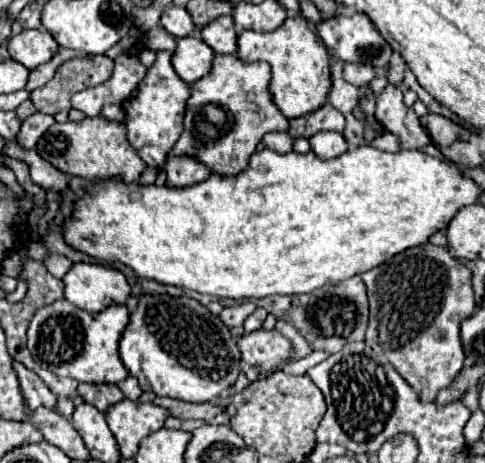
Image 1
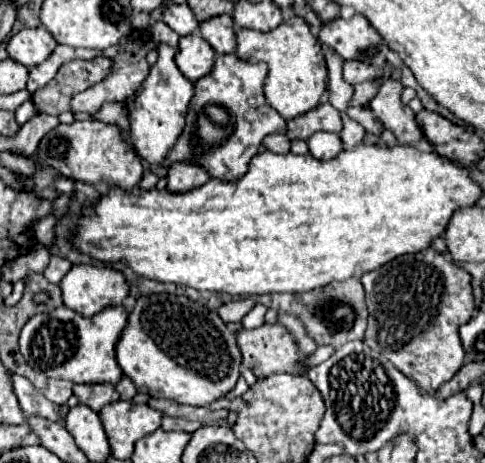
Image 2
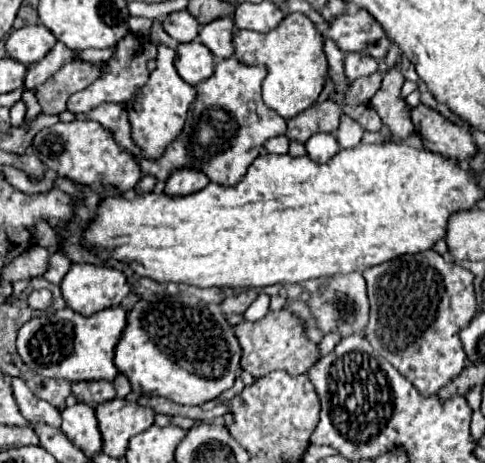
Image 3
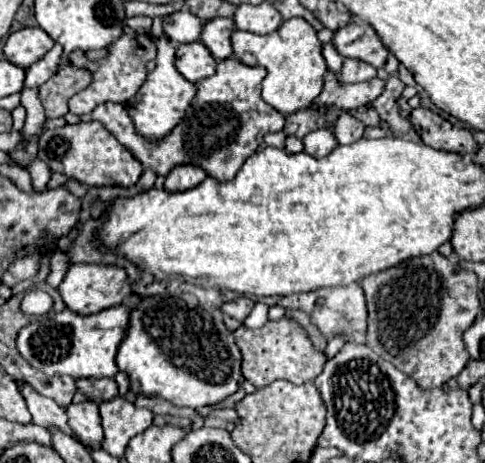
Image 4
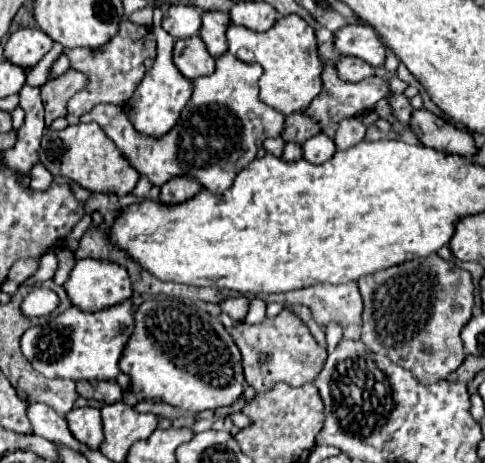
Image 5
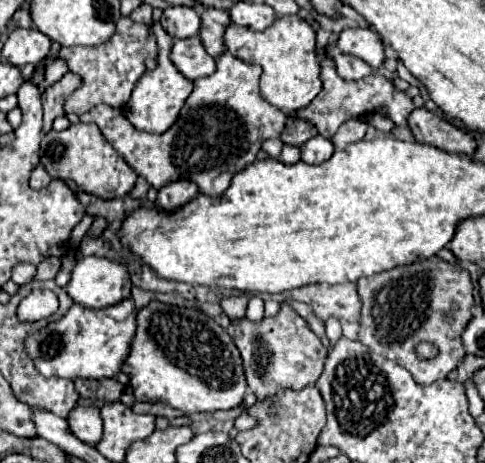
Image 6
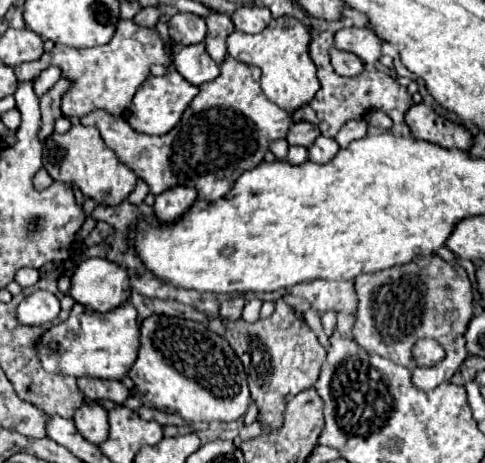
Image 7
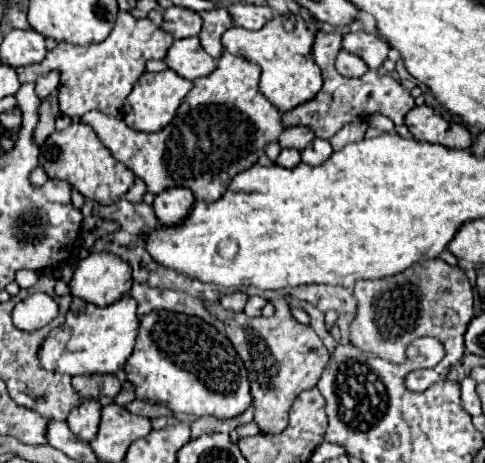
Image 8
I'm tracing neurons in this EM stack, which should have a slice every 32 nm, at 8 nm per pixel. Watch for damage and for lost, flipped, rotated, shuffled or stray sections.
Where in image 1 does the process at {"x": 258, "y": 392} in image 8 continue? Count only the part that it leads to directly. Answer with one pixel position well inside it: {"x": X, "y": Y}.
{"x": 265, "y": 348}

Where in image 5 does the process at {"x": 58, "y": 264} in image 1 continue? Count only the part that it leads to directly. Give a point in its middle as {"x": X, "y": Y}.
{"x": 66, "y": 261}

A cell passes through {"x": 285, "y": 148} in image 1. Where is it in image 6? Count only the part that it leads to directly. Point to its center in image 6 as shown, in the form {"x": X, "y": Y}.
{"x": 273, "y": 147}

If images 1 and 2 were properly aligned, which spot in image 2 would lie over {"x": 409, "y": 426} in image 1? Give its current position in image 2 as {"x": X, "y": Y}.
{"x": 410, "y": 423}

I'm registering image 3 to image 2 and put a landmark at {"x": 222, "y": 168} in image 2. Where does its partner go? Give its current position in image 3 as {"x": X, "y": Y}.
{"x": 224, "y": 169}

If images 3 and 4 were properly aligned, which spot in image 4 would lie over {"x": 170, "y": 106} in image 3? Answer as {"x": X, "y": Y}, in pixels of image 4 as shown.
{"x": 171, "y": 102}

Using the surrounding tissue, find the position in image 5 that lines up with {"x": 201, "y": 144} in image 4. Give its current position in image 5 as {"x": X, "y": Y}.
{"x": 199, "y": 150}

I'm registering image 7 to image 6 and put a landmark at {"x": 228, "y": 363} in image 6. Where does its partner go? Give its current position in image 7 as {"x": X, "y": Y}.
{"x": 230, "y": 369}

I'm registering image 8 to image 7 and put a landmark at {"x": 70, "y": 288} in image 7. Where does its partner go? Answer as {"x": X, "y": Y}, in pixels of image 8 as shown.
{"x": 69, "y": 286}

